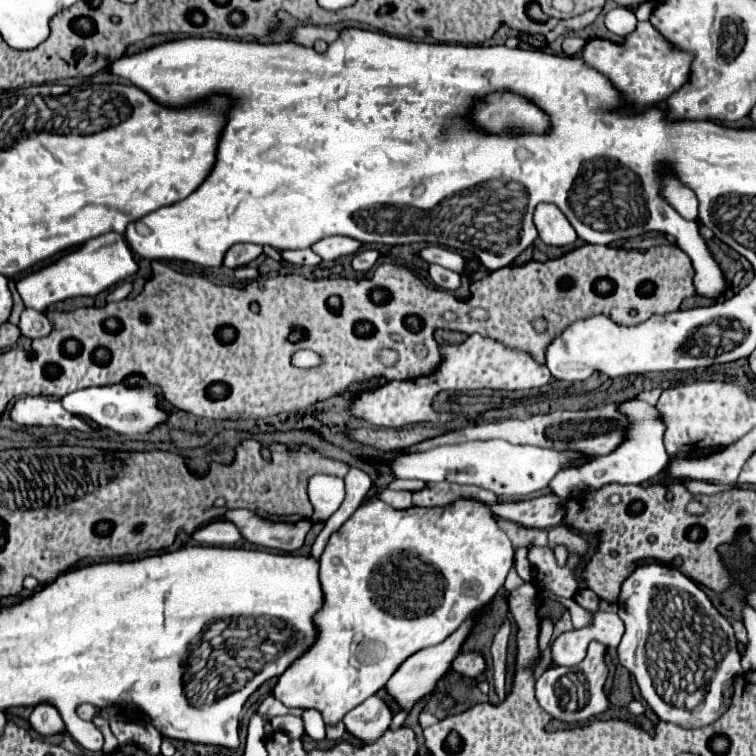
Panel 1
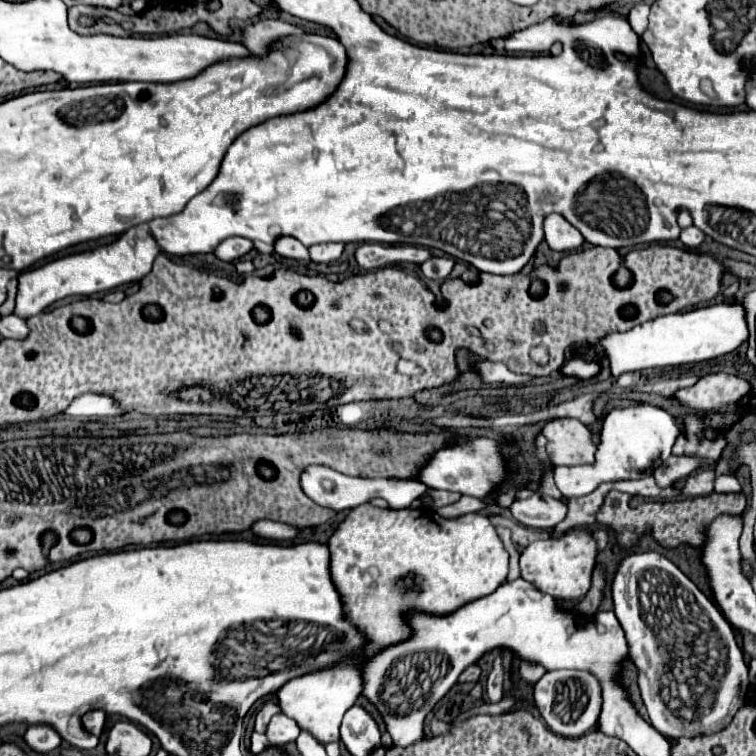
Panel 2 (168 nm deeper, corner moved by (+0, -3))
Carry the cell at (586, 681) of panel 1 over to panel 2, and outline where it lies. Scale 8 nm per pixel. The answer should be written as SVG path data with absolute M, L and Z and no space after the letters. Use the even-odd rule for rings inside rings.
M552 670L546 672L534 686L534 702L548 728L560 736L578 738L590 732L600 716L602 694L600 684L590 672L582 670Z

